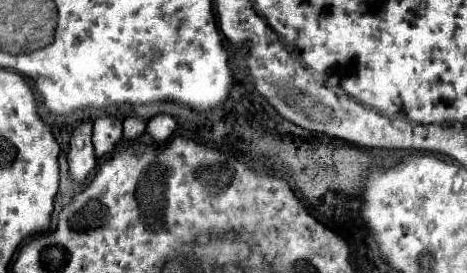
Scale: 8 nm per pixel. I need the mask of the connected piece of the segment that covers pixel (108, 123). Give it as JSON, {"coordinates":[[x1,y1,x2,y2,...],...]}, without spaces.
{"coordinates":[[97,117,93,121,93,145,95,145,95,155,101,157,119,143,123,137,123,119,121,117]]}

